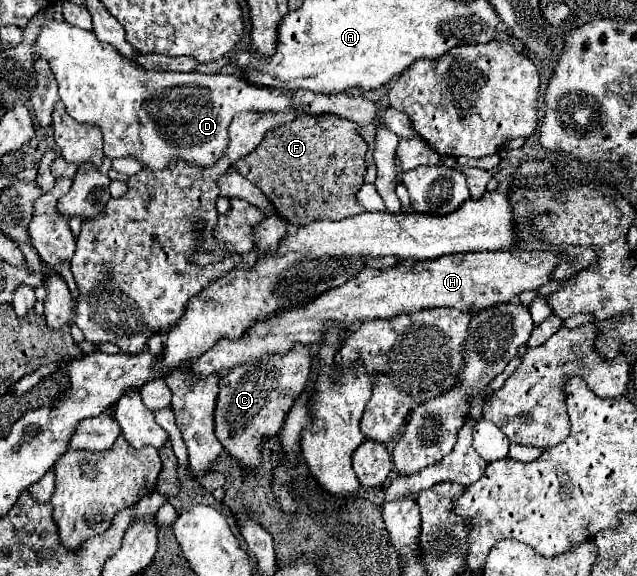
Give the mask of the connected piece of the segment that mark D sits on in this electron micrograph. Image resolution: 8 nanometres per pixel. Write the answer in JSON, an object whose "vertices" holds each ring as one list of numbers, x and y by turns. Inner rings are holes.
{"vertices":[[68,22,44,24,34,46,36,58,50,62,58,82,60,100,66,112,80,124,94,124,104,134,106,158,134,158,144,168,158,172,176,160,208,168,216,164,230,142,228,124,232,116,248,110,284,110,290,108,290,94,284,90,268,90,246,82,234,74,200,74,200,72,152,72,136,64,136,58,124,60,112,44,100,42,94,32,80,30]]}

